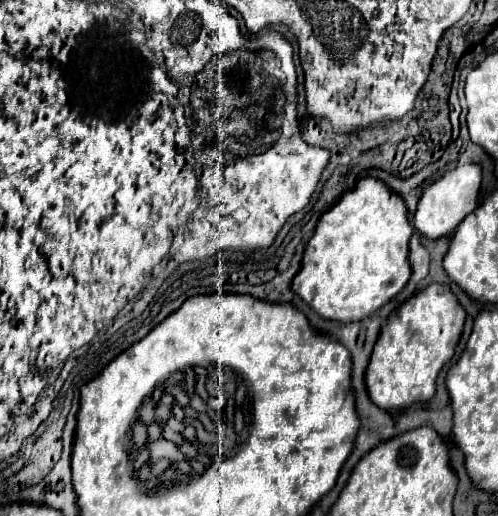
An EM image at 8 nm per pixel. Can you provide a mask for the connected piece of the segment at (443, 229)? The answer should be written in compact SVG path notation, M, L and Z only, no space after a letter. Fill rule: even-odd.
M464 164L450 172L446 172L442 178L438 178L434 184L430 184L420 202L418 210L414 214L414 226L416 230L426 238L442 238L456 230L456 226L472 212L476 210L480 202L480 182L482 182L482 166L480 164Z

